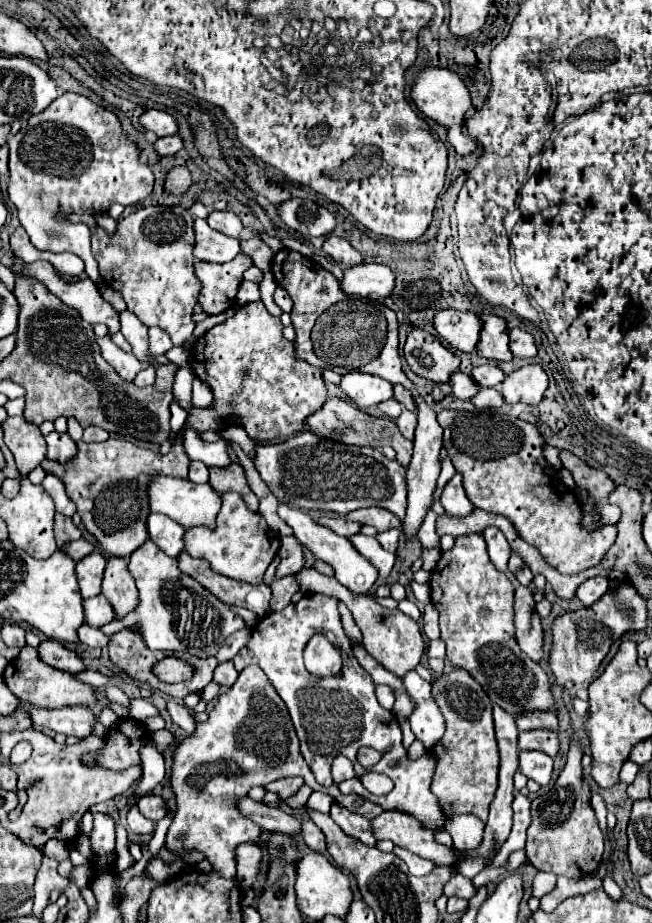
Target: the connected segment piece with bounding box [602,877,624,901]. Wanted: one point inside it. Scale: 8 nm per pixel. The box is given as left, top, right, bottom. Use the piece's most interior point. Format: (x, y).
(610, 887)

